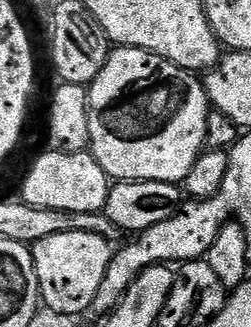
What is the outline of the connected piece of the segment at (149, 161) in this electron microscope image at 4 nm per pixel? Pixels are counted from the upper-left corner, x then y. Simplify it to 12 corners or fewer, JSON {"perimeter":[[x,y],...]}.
{"perimeter":[[111,49],[88,87],[111,179],[185,183],[212,107],[197,73]]}

